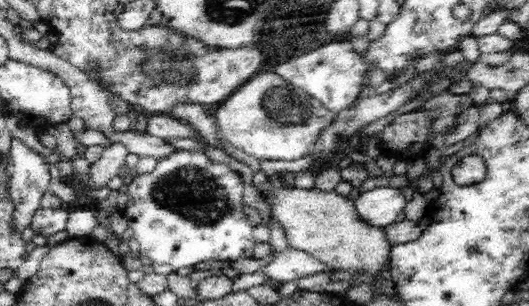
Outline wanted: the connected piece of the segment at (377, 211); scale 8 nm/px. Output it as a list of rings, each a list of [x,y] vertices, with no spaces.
[[[377,186],[360,193],[353,201],[362,222],[370,227],[383,228],[397,221],[407,202],[401,189],[392,186]]]

